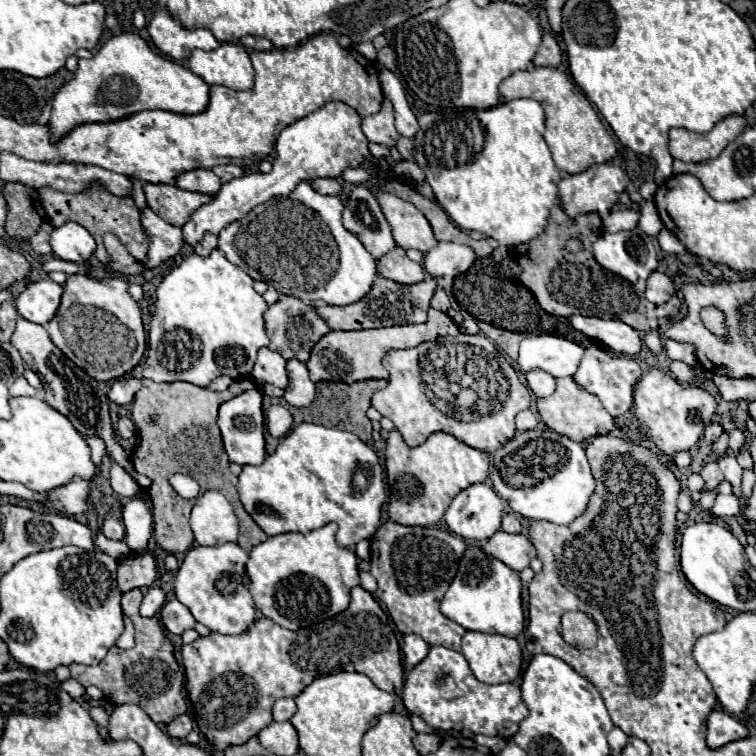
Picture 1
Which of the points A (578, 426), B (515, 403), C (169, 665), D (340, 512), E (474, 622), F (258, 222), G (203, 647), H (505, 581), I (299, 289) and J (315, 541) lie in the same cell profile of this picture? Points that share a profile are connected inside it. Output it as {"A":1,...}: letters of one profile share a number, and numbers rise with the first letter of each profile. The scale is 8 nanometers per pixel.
{"A":1,"B":2,"C":3,"D":4,"E":5,"F":6,"G":7,"H":5,"I":6,"J":8}

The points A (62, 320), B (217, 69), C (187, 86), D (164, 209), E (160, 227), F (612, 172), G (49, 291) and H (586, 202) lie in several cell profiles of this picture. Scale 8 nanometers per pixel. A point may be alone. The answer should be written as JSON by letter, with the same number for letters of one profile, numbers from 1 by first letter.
{"A":1,"B":2,"C":3,"D":4,"E":5,"F":6,"G":7,"H":6}

